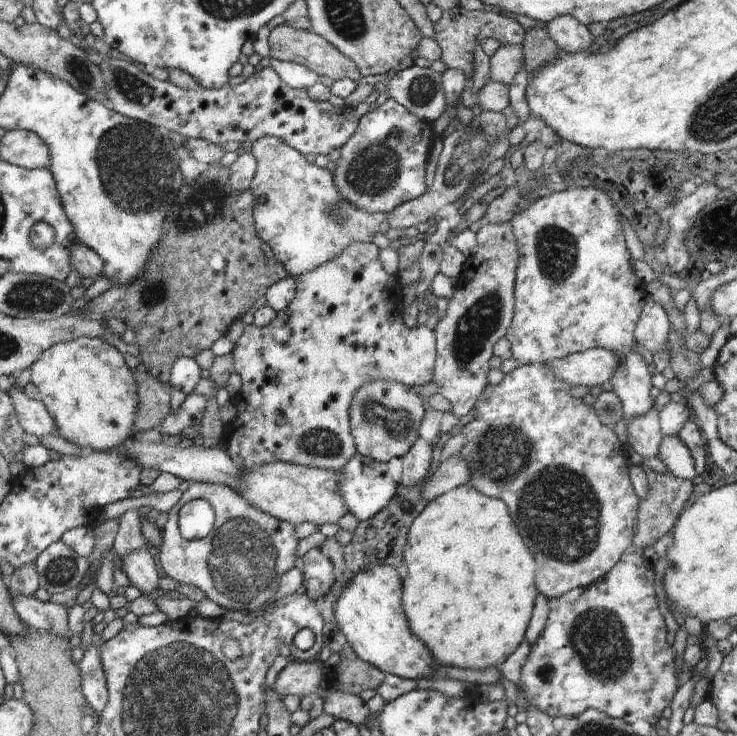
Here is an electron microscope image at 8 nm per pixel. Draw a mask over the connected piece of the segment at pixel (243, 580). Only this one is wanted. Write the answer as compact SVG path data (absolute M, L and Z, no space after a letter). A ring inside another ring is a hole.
M194 482L188 490L183 492L181 499L170 509L169 519L165 528L161 530L162 546L159 553L162 570L180 585L190 585L205 592L205 596L214 600L216 604L229 611L251 611L265 609L276 599L276 591L280 584L280 577L294 568L294 560L298 557L299 540L295 535L295 525L280 520L257 506L247 503L247 500L236 491L223 484ZM202 499L213 507L215 523L207 534L200 540L188 540L179 531L180 509L190 501Z

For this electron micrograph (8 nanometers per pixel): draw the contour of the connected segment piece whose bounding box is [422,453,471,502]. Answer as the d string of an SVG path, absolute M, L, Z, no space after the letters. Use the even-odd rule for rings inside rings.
M458 453L444 459L434 472L433 476L426 479L423 485L423 495L428 501L442 496L461 485L468 485L471 472L464 457Z

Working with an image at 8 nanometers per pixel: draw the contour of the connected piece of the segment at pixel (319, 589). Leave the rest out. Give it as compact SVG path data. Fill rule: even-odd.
M320 549L309 550L304 556L303 585L307 595L316 601L324 598L334 586L334 565Z

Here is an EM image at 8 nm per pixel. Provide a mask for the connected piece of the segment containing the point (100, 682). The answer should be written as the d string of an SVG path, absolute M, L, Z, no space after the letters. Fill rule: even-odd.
M92 645L77 666L80 669L82 692L94 712L100 716L108 704L109 694L99 651Z

